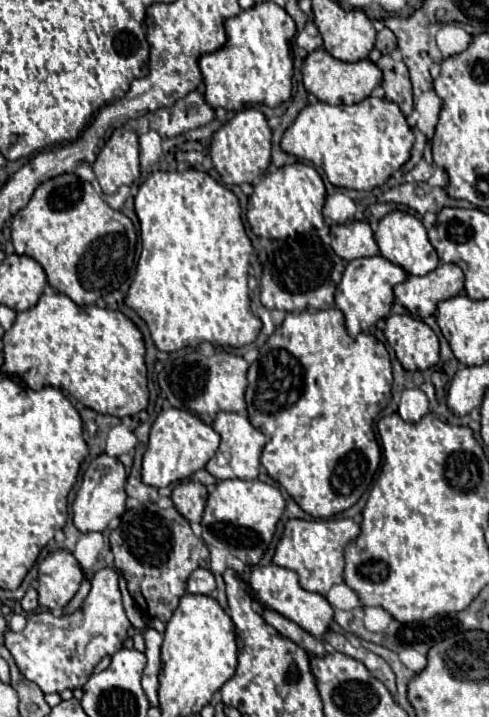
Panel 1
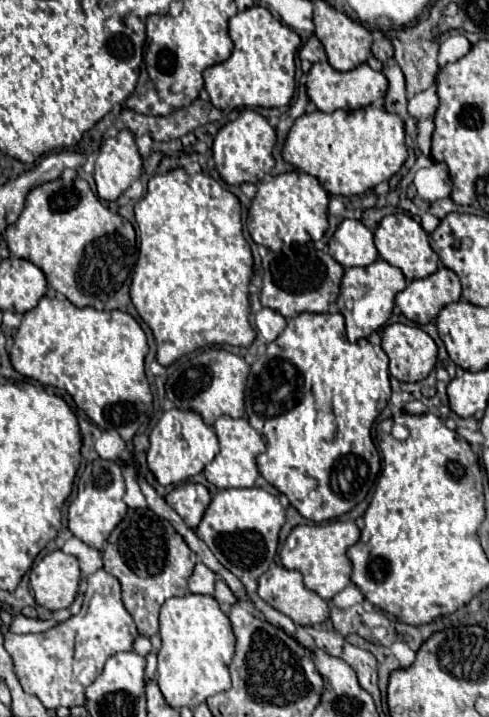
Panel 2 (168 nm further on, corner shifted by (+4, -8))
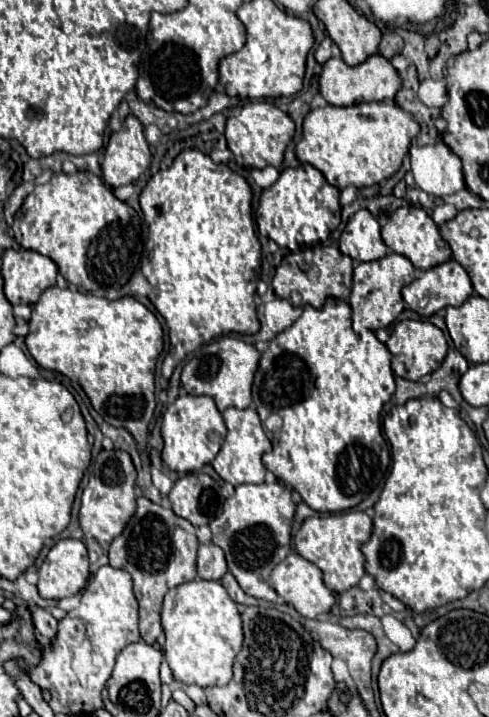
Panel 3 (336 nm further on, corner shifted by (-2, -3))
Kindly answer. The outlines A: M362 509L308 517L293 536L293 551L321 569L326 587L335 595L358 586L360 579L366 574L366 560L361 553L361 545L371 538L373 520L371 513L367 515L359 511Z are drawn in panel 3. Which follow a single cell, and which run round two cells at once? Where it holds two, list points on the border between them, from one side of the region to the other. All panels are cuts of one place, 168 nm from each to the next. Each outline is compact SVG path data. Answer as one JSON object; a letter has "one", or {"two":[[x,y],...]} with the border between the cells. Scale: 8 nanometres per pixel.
{"A":"one"}

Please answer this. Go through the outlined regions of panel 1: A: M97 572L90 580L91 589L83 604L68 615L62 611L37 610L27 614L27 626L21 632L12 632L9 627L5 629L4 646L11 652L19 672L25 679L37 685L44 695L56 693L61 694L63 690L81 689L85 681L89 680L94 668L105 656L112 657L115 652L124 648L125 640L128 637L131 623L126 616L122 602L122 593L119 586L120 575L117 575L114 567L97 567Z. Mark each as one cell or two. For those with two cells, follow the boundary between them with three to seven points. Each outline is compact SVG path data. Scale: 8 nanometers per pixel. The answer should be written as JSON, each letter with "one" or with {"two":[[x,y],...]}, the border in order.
{"A":"one"}

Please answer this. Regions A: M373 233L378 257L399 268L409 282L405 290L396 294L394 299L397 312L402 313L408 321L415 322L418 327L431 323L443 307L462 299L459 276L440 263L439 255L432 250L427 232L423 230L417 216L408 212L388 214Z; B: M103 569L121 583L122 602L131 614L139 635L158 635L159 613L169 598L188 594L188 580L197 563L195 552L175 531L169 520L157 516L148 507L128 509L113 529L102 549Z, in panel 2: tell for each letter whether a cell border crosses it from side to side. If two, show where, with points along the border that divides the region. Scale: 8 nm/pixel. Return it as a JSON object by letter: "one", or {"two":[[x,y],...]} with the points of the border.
{"A":{"two":[[441,264],[430,275],[419,279],[412,279],[409,282]]},"B":"one"}

